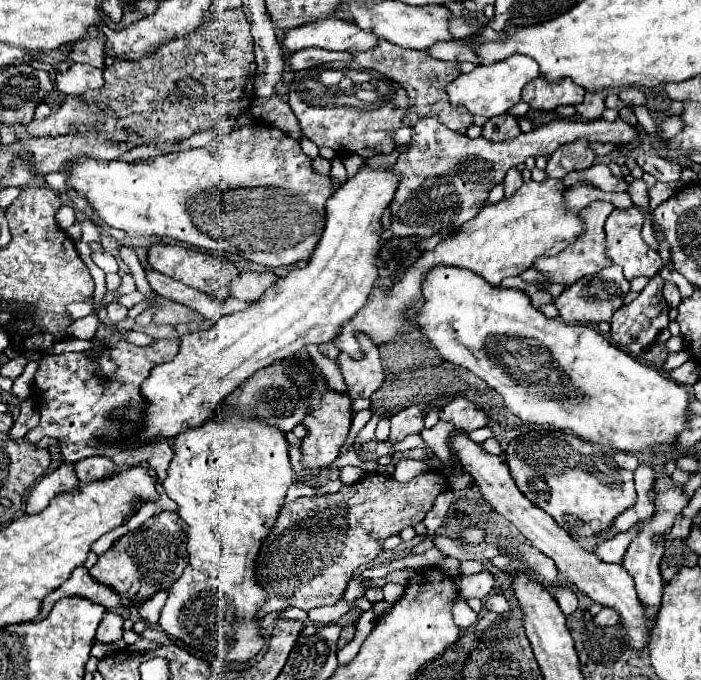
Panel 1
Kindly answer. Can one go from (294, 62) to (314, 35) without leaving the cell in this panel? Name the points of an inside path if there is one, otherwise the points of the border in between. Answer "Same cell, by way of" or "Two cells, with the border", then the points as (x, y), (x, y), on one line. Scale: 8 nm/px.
Two cells, with the border (291, 53), (300, 51), (301, 49), (308, 48), (321, 48), (328, 49), (329, 51), (334, 52), (347, 52)

